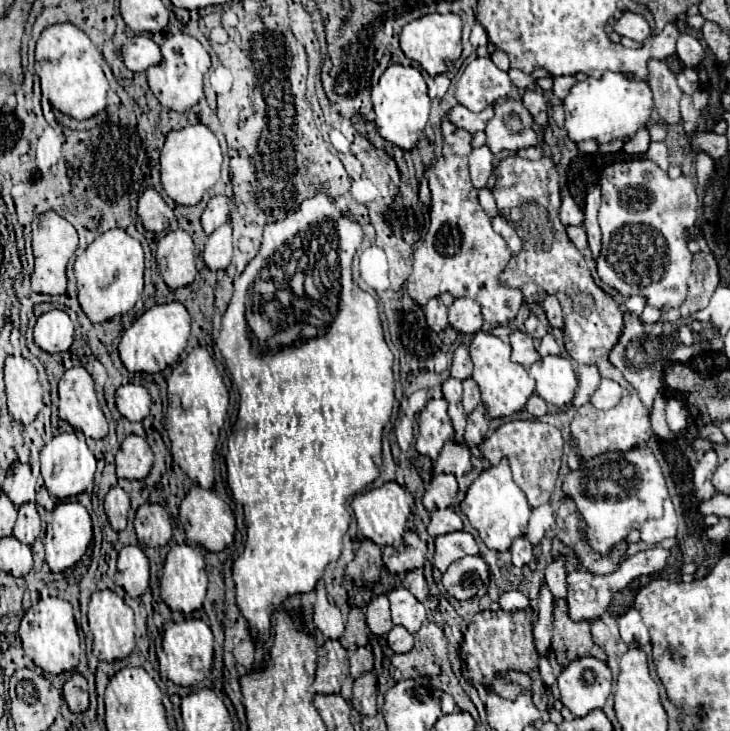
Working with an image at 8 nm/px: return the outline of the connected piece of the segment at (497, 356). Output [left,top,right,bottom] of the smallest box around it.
[471,332,535,418]

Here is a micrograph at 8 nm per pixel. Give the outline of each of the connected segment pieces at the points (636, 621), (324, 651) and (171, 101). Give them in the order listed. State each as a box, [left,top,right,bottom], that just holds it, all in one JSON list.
[[619,608,649,646],[313,640,349,694],[147,34,211,112]]

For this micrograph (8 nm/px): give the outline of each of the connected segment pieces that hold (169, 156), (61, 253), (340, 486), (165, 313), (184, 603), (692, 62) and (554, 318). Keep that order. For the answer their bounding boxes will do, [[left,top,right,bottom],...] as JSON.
[[161,124,223,206],[31,212,77,294],[215,192,395,640],[119,302,191,374],[161,544,207,614],[677,34,703,68],[543,296,563,328]]

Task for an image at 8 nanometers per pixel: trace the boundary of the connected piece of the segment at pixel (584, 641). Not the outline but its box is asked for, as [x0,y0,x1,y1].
[551,600,607,666]

